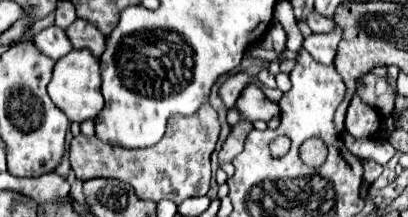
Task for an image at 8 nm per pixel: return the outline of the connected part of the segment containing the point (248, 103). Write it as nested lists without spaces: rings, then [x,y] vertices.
[[[248,84],[236,102],[236,108],[228,110],[228,124],[234,126],[240,120],[250,120],[250,122],[264,120],[264,122],[268,122],[276,114],[280,114],[278,104],[270,102],[264,96],[264,92],[260,90],[260,86]]]

